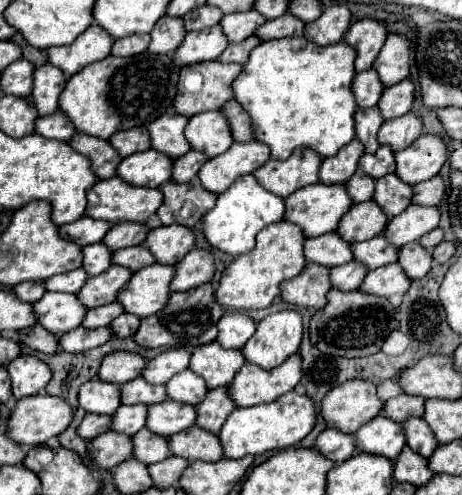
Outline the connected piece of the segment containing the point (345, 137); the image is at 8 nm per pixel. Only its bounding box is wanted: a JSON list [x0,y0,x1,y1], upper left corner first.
[232,38,356,160]

